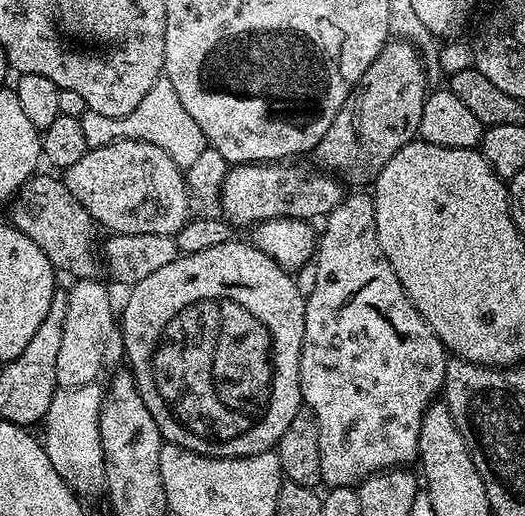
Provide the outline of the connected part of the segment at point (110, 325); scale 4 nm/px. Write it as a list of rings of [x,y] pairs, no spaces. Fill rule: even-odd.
[[[101,279],[74,280],[66,292],[68,314],[64,318],[64,338],[60,342],[60,354],[56,357],[56,382],[59,389],[84,387],[99,379],[102,359],[106,356],[106,347],[110,344],[110,335],[116,332],[116,304],[110,301],[110,292],[101,284]]]

